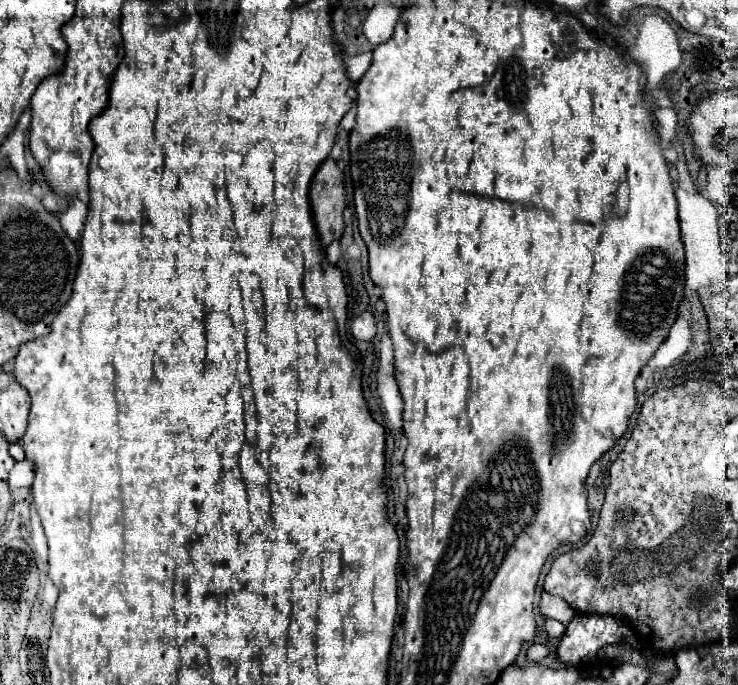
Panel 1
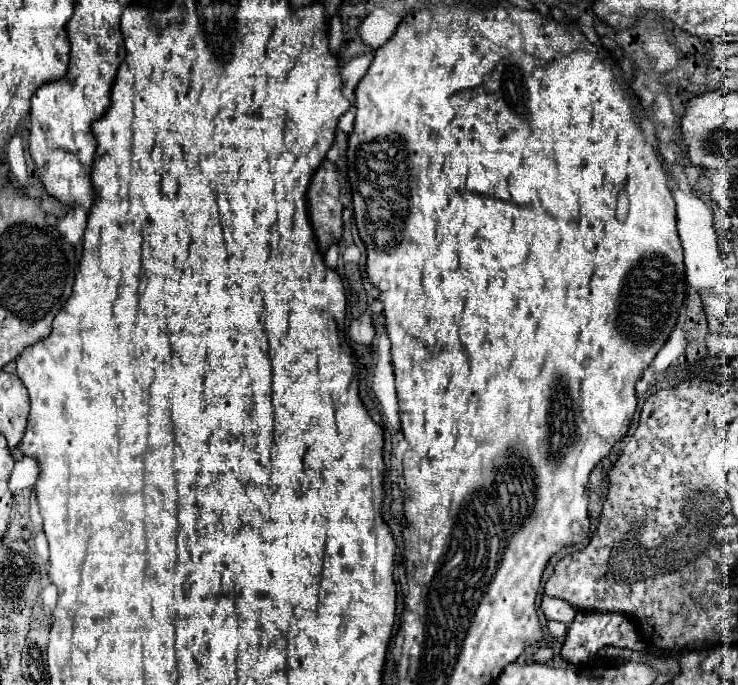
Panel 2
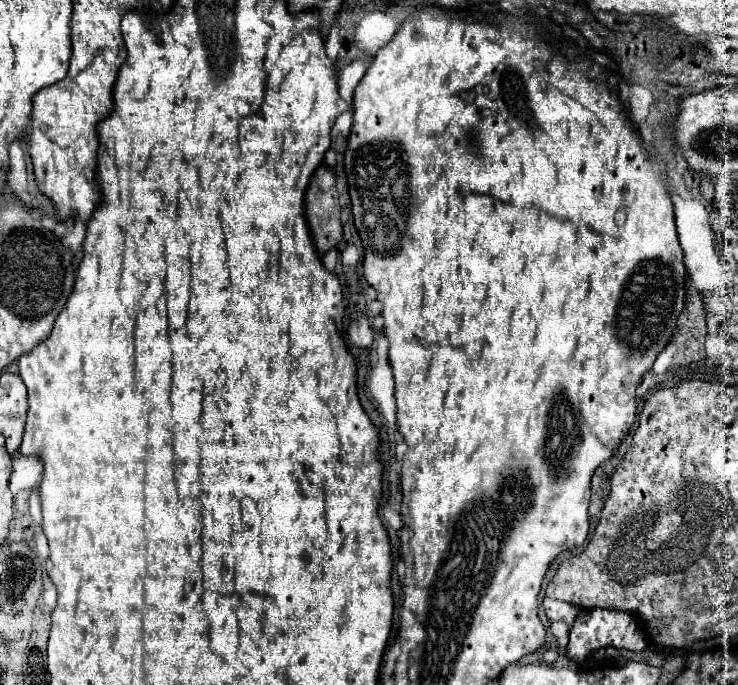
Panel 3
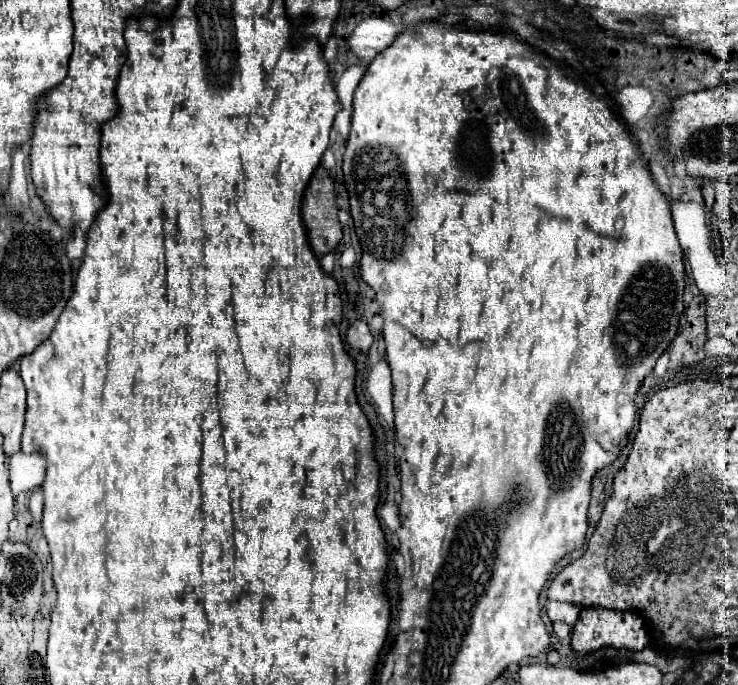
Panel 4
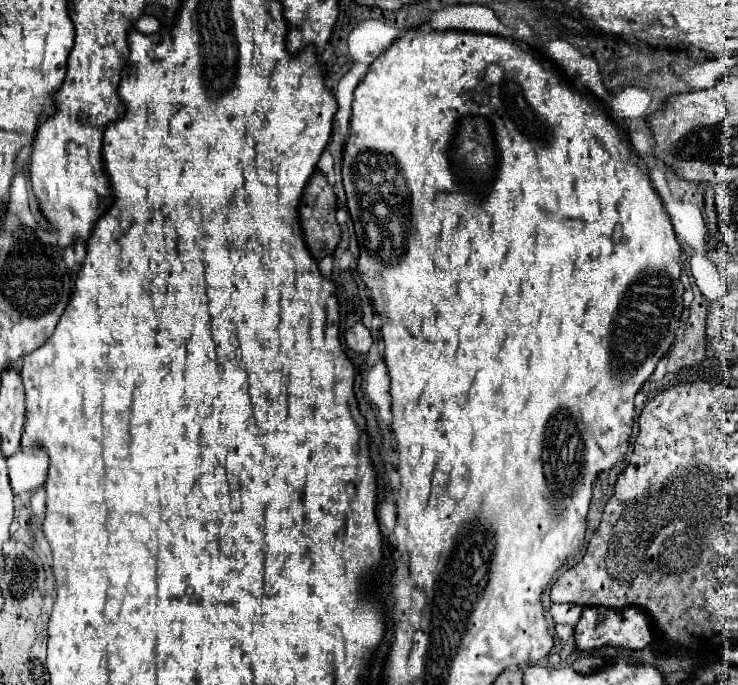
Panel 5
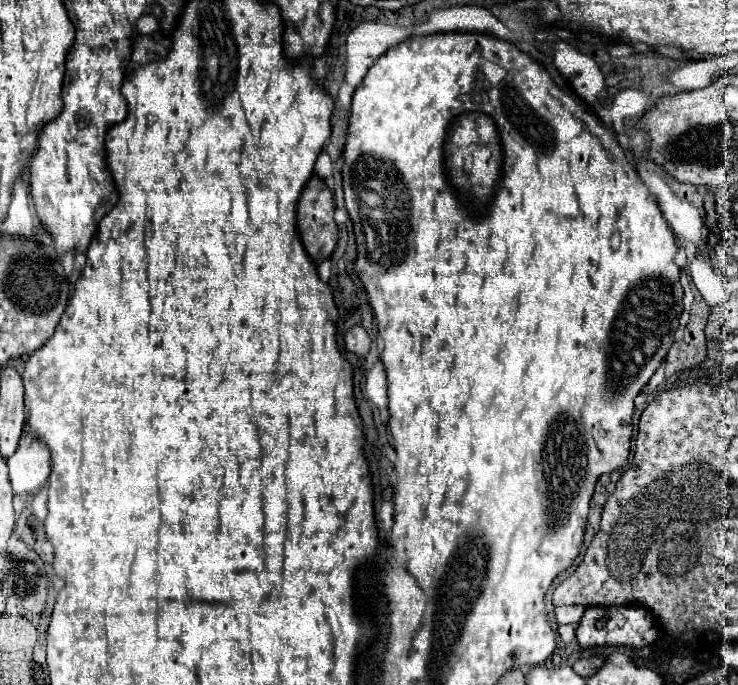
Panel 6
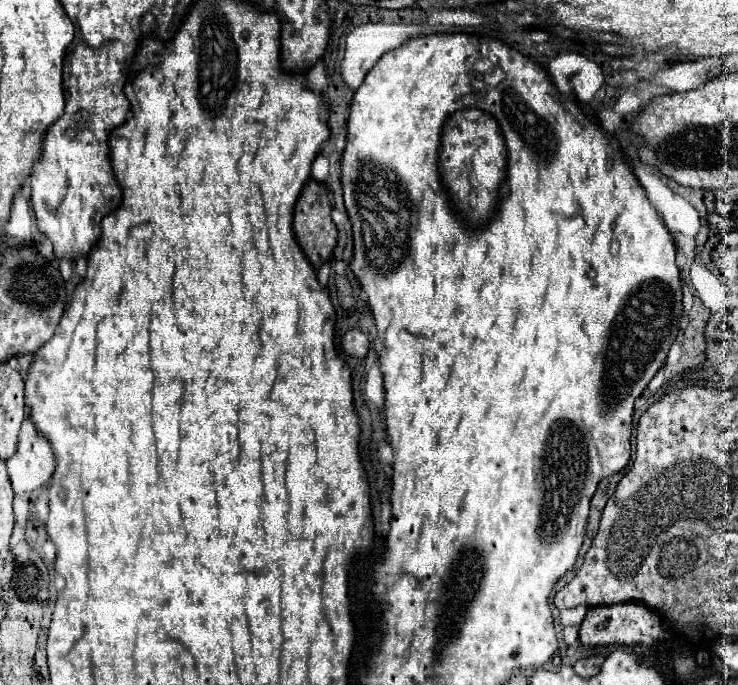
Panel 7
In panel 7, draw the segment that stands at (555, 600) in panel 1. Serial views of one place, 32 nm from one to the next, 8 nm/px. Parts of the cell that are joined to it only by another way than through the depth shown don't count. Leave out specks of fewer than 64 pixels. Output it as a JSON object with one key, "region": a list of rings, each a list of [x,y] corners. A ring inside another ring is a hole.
{"region":[[[572,608],[572,610],[560,610],[560,622],[564,626],[580,626],[584,620],[588,608]]]}

